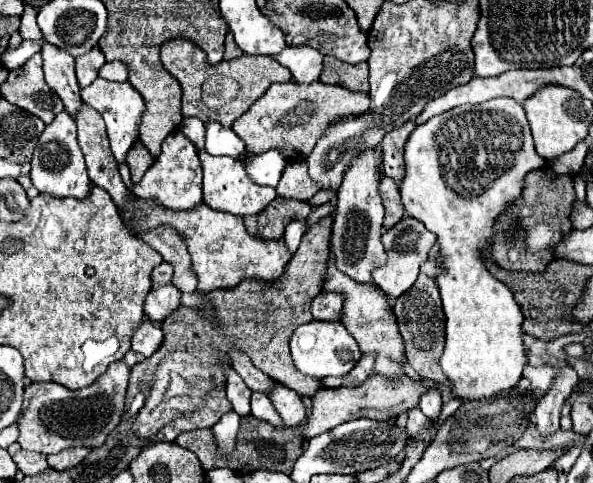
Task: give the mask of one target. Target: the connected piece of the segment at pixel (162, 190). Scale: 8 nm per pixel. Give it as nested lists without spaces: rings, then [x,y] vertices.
[[[174,130],[162,144],[162,154],[154,160],[148,172],[138,184],[132,184],[132,192],[142,200],[154,200],[170,210],[194,210],[202,204],[203,171],[196,146],[180,132]]]

